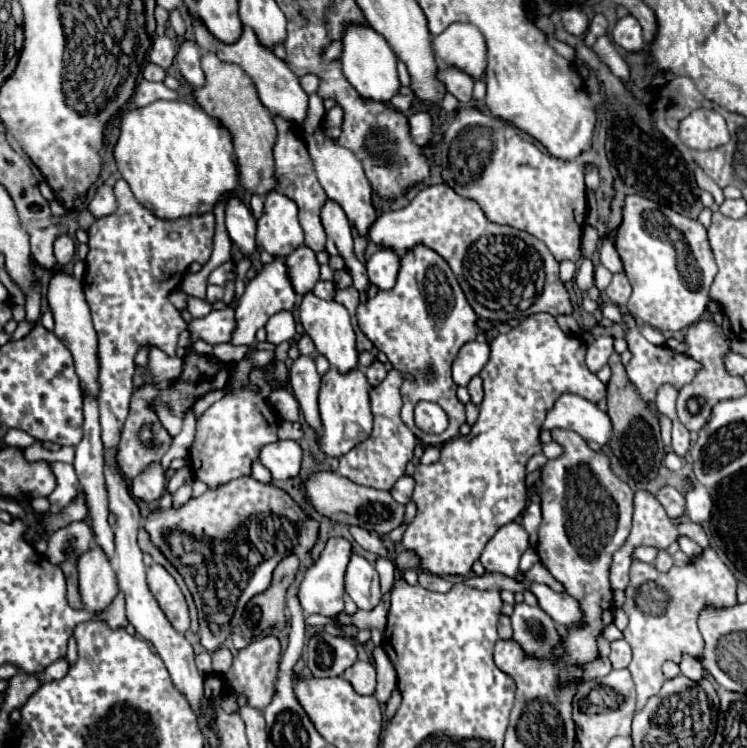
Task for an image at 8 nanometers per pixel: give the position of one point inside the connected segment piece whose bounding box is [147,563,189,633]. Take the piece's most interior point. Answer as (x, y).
(162, 585)

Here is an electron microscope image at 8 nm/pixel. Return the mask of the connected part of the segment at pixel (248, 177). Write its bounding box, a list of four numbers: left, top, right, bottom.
[195,53,277,195]

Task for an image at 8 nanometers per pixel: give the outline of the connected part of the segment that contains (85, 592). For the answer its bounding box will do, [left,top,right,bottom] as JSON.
[79,547,119,615]

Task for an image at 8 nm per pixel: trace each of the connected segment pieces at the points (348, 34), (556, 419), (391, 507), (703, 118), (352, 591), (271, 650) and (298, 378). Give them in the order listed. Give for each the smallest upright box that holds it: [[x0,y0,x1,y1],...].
[[339,23,401,103],[543,393,611,445],[307,473,405,535],[679,109,731,151],[345,555,381,609],[227,635,281,709],[289,355,321,431]]

